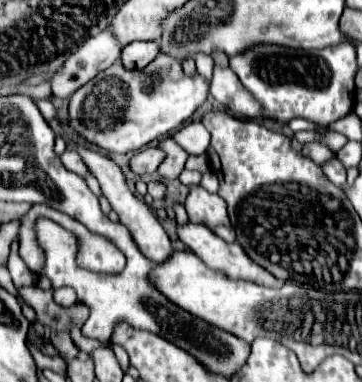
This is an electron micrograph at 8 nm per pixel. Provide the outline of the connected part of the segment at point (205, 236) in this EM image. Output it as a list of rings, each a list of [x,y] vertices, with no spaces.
[[[186,223],[184,227],[178,227],[178,237],[180,237],[180,241],[182,241],[192,253],[196,253],[210,269],[220,271],[220,273],[224,273],[226,277],[246,279],[246,281],[252,281],[252,283],[258,283],[258,285],[266,285],[266,287],[278,287],[278,285],[284,283],[284,281],[276,279],[272,273],[268,273],[266,269],[262,269],[260,265],[256,265],[256,263],[246,255],[246,251],[242,249],[242,245],[240,245],[238,241],[226,243],[226,241],[222,241],[220,237],[216,237],[214,233],[210,233],[210,229],[206,229],[204,225]]]

